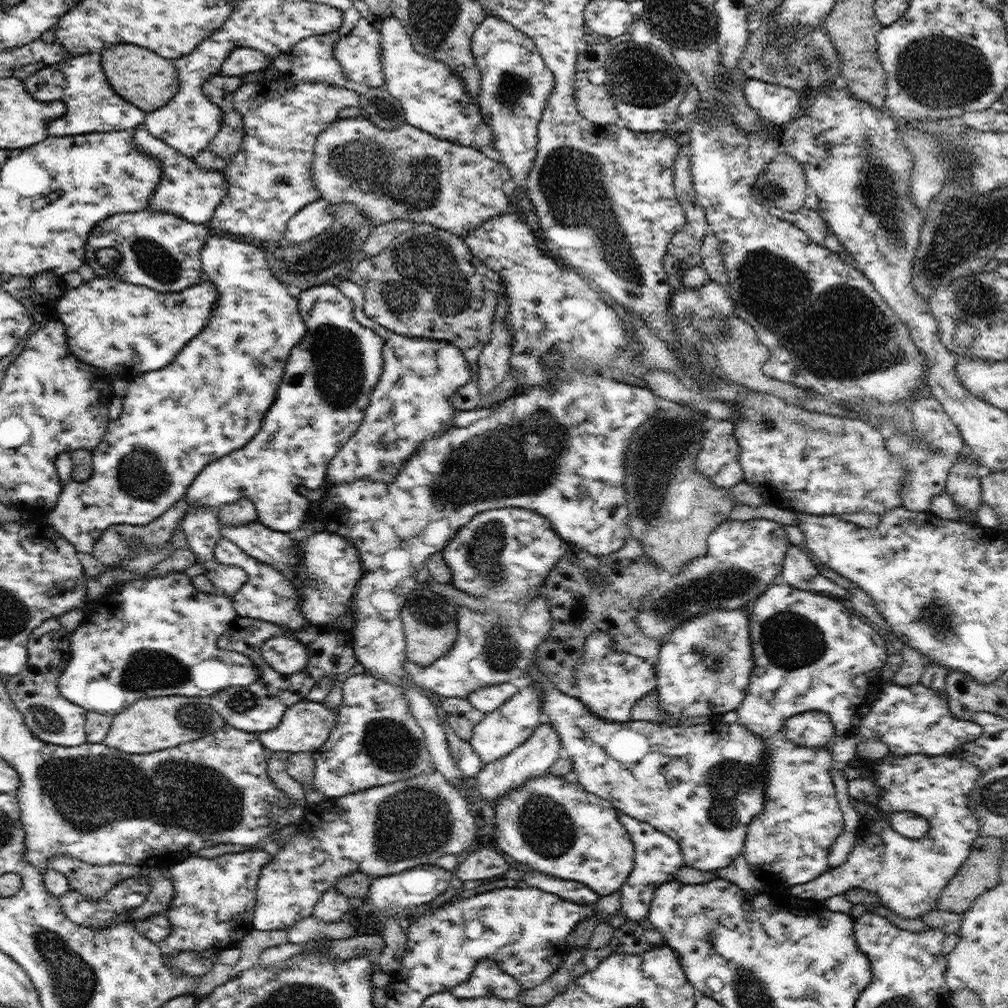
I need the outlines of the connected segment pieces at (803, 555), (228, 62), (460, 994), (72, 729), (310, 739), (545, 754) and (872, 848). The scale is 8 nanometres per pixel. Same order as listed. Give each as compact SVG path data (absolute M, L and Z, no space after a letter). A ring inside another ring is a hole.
M790 545L785 557L779 579L800 590L811 591L808 581L819 573L808 553L797 545Z
M236 48L222 63L220 75L239 76L254 71L263 71L272 67L272 58L263 52L251 48Z
M482 959L466 982L450 990L458 998L500 997L506 1000L516 998L523 990L518 979L509 975L497 962Z
M58 617L45 620L28 637L27 665L18 674L4 677L8 694L15 707L22 713L30 732L51 745L80 746L87 742L85 731L87 710L66 700L58 688L59 676L70 662L72 633L62 626Z
M304 699L289 706L282 717L281 723L273 729L257 734L268 753L282 750L289 753L314 752L328 740L330 733L337 725L337 711L319 702Z
M542 721L538 728L534 730L530 738L523 742L518 748L514 749L504 758L499 758L494 762L485 763L482 766L479 774L476 777L478 785L475 788L479 791L482 797L490 804L496 804L496 801L502 795L508 795L508 790L518 789L534 778L544 777L548 769L562 756L561 740L558 738L558 733L552 728L552 725L547 721Z
M889 752L879 761L866 761L858 756L854 759L859 759L863 763L859 776L870 779L879 787L880 796L874 804L874 808L879 811L879 816L876 818L861 817L856 832L856 845L844 864L829 868L813 881L794 885L791 887L790 895L800 899L825 901L836 895L844 895L848 890L862 888L875 893L882 901L882 906L890 911L901 915L902 918L916 920L936 908L942 890L946 888L968 858L974 840L980 835L980 828L982 828L980 818L974 816L968 804L968 794L972 792L972 788L977 785L978 778L980 778L980 767L974 767L971 762L950 754L935 757L920 753L898 756ZM891 812L911 812L926 818L929 822L926 837L917 840L902 837L890 826L889 814Z

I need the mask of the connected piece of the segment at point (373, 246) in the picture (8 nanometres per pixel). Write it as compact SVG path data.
M411 218L404 220L393 220L380 226L372 226L368 238L362 245L363 256L376 256L380 254L399 234L406 232L416 222L411 222Z

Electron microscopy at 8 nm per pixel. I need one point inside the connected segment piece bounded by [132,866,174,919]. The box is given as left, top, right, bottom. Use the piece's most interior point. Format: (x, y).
(159, 898)

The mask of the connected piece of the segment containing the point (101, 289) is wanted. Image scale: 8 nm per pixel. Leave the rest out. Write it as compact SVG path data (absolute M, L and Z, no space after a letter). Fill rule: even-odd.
M100 248L96 252L96 261L107 269L107 275L95 276L88 282L83 281L78 288L64 290L62 297L55 301L55 314L66 328L68 350L74 358L84 366L104 369L112 376L132 382L137 375L170 365L185 344L204 329L217 303L218 290L205 274L201 275L198 284L182 292L162 293L146 286L130 285L115 276L119 260L120 252L116 248Z

